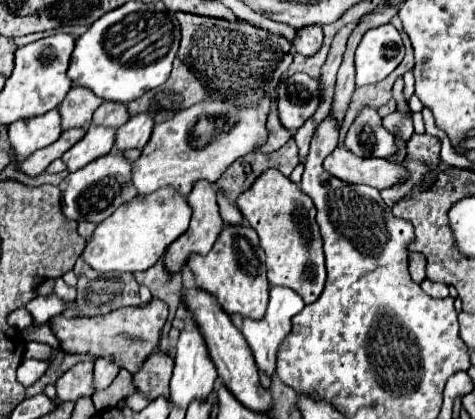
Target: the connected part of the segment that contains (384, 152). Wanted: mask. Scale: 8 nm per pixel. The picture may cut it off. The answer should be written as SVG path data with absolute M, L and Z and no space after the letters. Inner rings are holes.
M366 107L350 127L346 135L346 149L358 157L382 157L388 159L398 151L396 139L382 127L382 119L376 109Z

